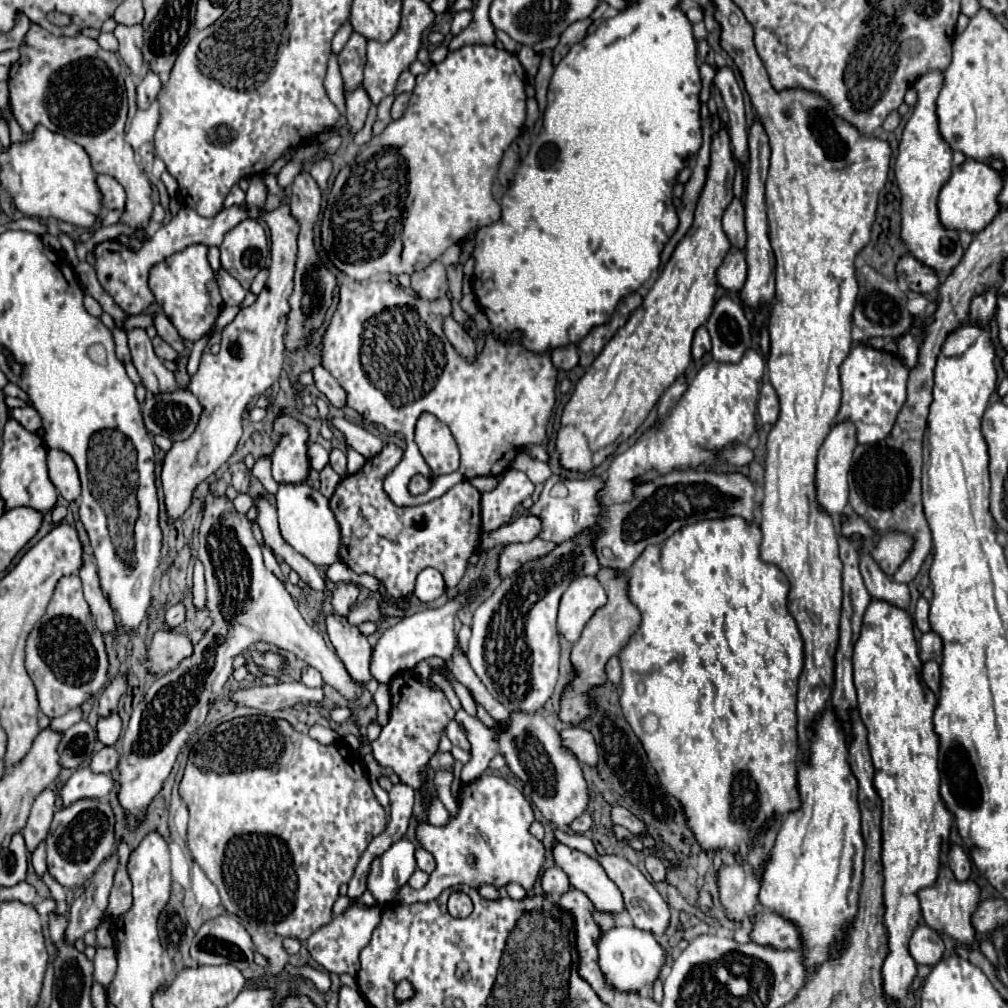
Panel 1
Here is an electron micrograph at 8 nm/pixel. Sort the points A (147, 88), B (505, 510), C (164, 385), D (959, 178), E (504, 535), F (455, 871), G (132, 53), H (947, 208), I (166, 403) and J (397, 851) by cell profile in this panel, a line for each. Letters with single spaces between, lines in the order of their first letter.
A
B
C
D H
E
F
G
I
J

